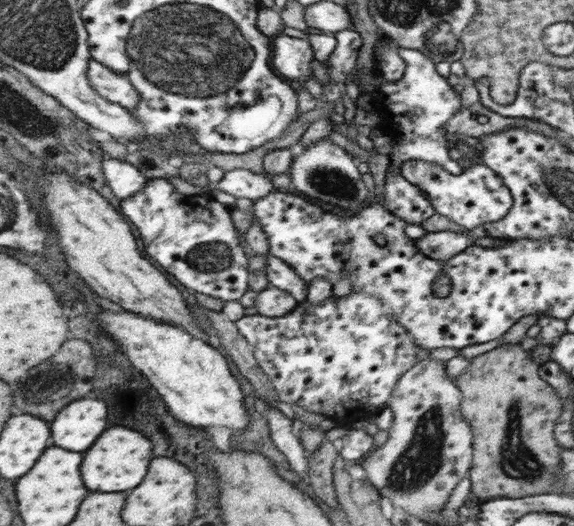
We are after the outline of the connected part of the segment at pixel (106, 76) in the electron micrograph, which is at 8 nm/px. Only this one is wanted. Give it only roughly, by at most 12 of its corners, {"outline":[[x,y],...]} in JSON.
{"outline":[[96,59],[89,75],[98,93],[130,110],[143,95],[128,75]]}

